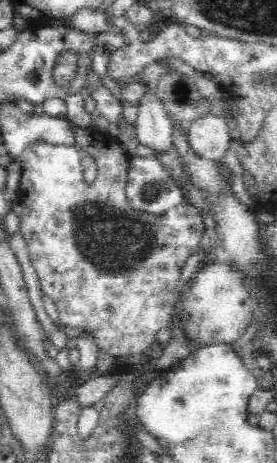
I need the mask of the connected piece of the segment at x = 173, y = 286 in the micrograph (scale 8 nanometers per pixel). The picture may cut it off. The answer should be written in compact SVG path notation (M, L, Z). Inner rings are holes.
M75 125L75 141L77 148L62 144L51 144L49 142L36 142L29 145L17 159L21 164L20 185L17 190L18 201L23 205L23 212L20 217L20 233L27 244L29 257L32 266L37 272L39 283L43 294L47 295L54 302L59 312L59 321L61 325L69 328L83 328L84 333L89 334L95 339L98 350L108 352L111 356L127 356L130 354L144 353L151 344L157 340L157 334L164 329L168 329L173 320L176 319L178 311L175 305L178 304L177 296L179 294L179 285L181 272L185 262L194 256L199 250L201 236L203 235L204 224L201 219L201 212L191 203L183 203L175 208L169 209L161 216L149 215L146 212L135 210L129 206L125 194L125 187L128 181L128 166L130 156L124 154L120 141L109 134L107 131L100 131L95 127L89 129L79 128ZM79 149L85 150L89 156L95 159L97 165L97 176L93 183L84 181L84 167L79 157Z

